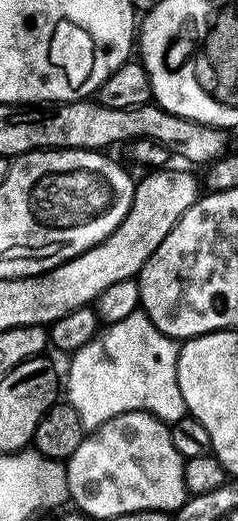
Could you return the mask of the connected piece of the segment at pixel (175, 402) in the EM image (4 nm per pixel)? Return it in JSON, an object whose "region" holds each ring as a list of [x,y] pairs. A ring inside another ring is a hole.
{"region":[[[143,311],[127,315],[127,319],[119,319],[119,323],[105,325],[97,336],[91,339],[77,353],[68,358],[69,378],[65,381],[65,389],[69,392],[68,404],[81,416],[86,430],[98,429],[107,419],[120,413],[151,413],[160,421],[174,423],[187,410],[183,403],[183,395],[177,382],[177,351],[179,345],[174,338],[169,337]]]}

